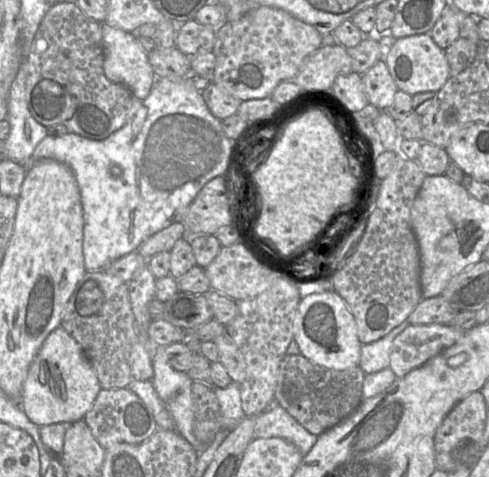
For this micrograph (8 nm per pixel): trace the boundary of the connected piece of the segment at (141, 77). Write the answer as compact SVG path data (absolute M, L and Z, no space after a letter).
M106 22L101 24L105 76L112 82L126 86L135 98L145 99L156 80L148 53L132 33L110 26Z

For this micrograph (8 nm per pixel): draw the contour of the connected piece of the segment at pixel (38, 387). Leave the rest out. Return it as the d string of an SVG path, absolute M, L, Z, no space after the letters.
M62 327L44 340L25 379L19 405L37 426L74 423L84 418L101 390L96 372L79 343Z

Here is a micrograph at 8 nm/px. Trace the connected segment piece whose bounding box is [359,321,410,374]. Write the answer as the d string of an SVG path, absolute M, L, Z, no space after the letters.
M404 321L385 337L369 344L362 344L359 367L365 374L375 373L390 367L393 342L409 325L408 321Z

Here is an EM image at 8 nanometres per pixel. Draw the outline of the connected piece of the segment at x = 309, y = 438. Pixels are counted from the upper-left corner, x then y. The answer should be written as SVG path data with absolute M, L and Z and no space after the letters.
M277 403L255 416L255 438L278 437L294 444L305 456L315 445L317 435L307 431Z

